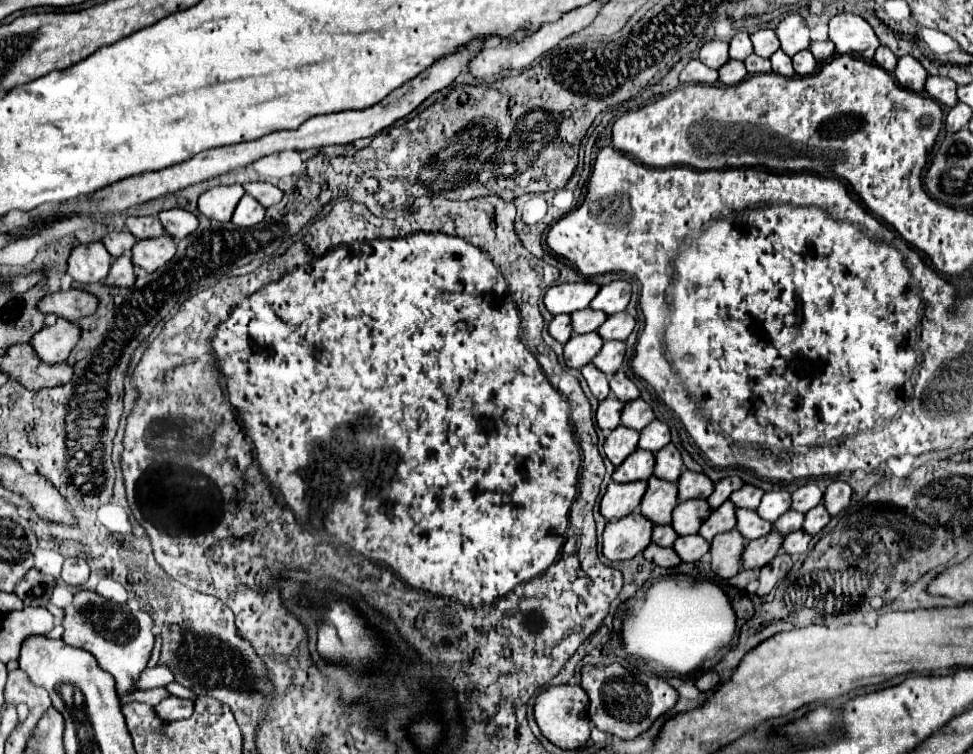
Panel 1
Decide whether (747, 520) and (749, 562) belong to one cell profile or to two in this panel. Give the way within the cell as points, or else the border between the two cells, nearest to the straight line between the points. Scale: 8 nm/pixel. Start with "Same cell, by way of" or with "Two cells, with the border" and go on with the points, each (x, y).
Two cells, with the border (748, 542), (756, 540), (756, 538), (764, 537), (766, 534), (769, 534), (773, 529)

